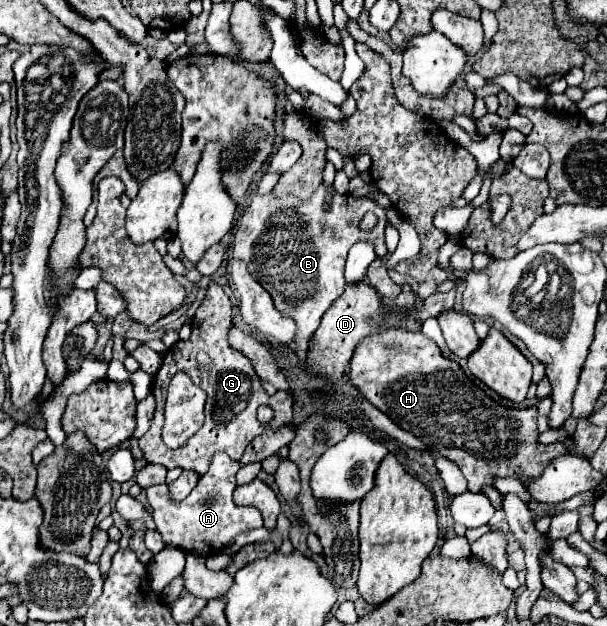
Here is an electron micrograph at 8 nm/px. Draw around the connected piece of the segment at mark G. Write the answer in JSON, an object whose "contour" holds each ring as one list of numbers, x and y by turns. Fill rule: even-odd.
{"contour":[[211,281,207,287,207,295,201,301,199,309,191,321,191,337,187,341,177,341,167,351,167,355,163,357,163,365,153,379,153,395,157,399,157,409,155,409,151,429,139,439,139,447,141,447,147,463,159,463,167,469,179,467,183,471,195,471,197,475,203,475,209,469,209,459,215,451,225,451,231,459,239,461,245,447,265,431,265,427,257,421,257,407,259,405,269,405,275,411,275,419,271,423,271,429,277,431,279,427,283,427,291,421,293,399,289,395,267,395,265,393,249,359,229,347,229,343,227,343,229,327,231,327,229,297,223,293,223,289,217,283],[171,369,175,369,175,371,185,369,187,375,195,381,195,385,199,385,207,393,205,423,179,449,169,449,161,441,163,407,165,407,163,403,165,403,165,395,167,395,167,385,171,381]]}

